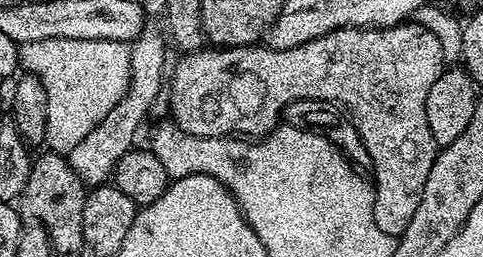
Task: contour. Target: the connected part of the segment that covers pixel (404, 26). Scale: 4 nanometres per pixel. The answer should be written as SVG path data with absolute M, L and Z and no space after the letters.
M404 22L391 28L338 28L321 38L293 46L293 50L273 50L266 46L204 46L178 58L175 73L169 76L170 119L183 132L194 136L262 138L280 123L287 104L298 100L329 100L342 106L353 126L357 126L365 150L369 150L370 171L375 172L373 180L377 185L373 192L375 221L385 234L396 238L409 226L437 155L435 139L429 134L429 118L425 118L425 98L429 98L433 82L445 71L441 42L437 42L436 36L429 34L425 26Z

